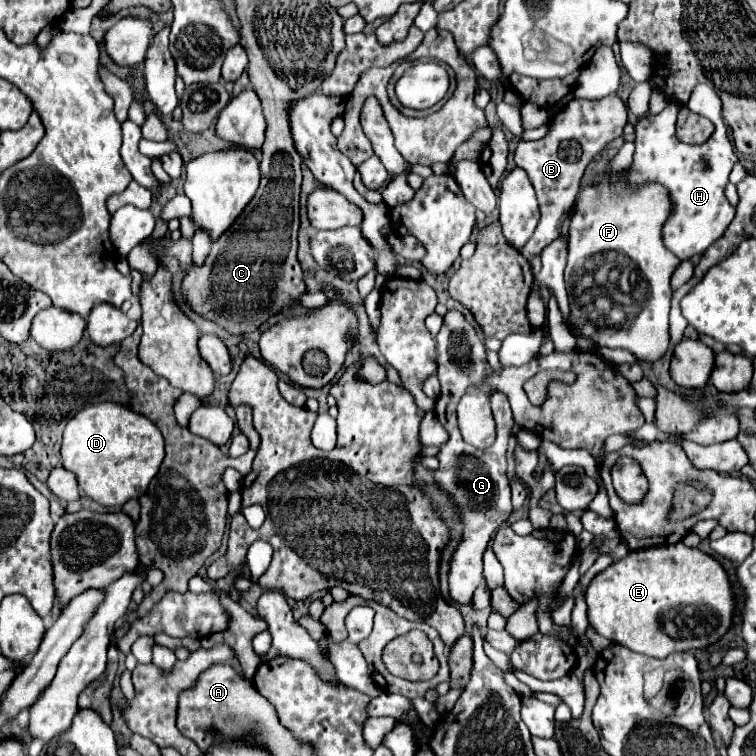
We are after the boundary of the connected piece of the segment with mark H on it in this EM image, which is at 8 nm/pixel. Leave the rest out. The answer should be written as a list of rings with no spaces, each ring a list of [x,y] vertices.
[[[670,101],[670,105],[662,113],[646,115],[638,121],[636,153],[634,163],[628,171],[628,179],[630,183],[658,181],[668,187],[676,203],[676,211],[672,213],[672,219],[668,219],[668,223],[664,225],[664,243],[680,259],[690,259],[692,255],[704,253],[716,239],[720,239],[734,217],[734,207],[724,197],[724,187],[738,157],[734,155],[726,125],[720,117],[714,119],[716,131],[706,143],[680,143],[674,135],[674,125],[682,105],[684,103]]]

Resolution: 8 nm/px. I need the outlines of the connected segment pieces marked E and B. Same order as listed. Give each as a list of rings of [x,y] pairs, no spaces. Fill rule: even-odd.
[[[684,543],[630,551],[590,581],[586,603],[588,623],[598,635],[648,657],[706,649],[730,629],[736,605],[722,565]]]
[[[608,95],[604,99],[572,99],[550,123],[550,131],[540,141],[520,141],[514,161],[530,177],[536,189],[536,199],[540,205],[540,223],[521,253],[529,261],[540,254],[554,239],[558,239],[562,223],[566,221],[576,193],[580,189],[580,179],[588,163],[614,139],[622,135],[628,123],[628,109],[618,95]],[[572,143],[572,145],[566,145]],[[546,239],[546,241],[544,241]]]

